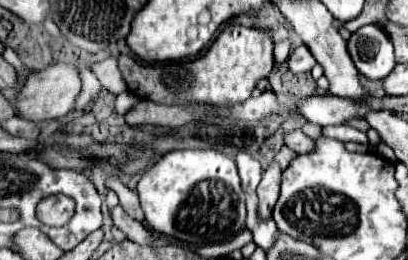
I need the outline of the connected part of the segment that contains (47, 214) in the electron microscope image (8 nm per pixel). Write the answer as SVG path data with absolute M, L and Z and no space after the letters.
M51 196L39 202L37 212L43 224L52 227L61 227L67 224L71 214L74 214L75 201L67 196Z

